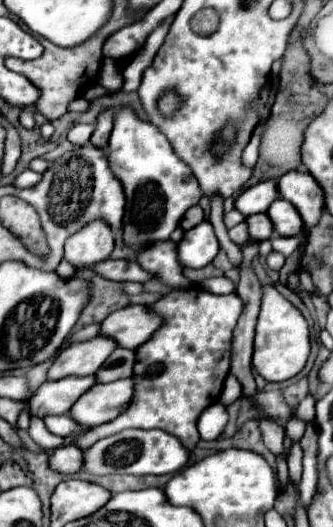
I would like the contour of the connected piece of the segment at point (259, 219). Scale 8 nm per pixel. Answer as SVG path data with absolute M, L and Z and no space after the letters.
M267 213L251 215L251 217L247 217L247 223L249 223L251 239L263 241L263 239L269 239L273 235L273 223L271 223L271 219L269 219Z

